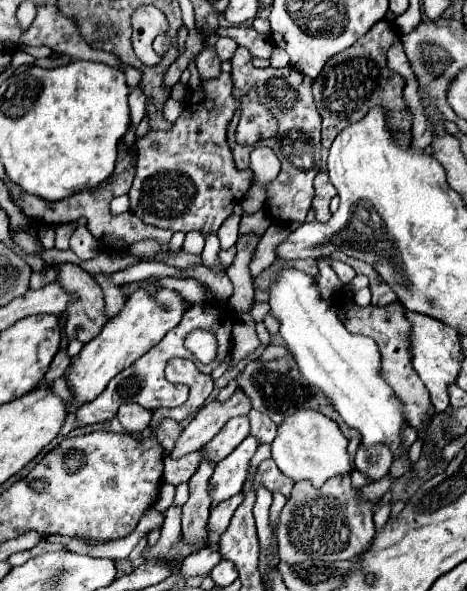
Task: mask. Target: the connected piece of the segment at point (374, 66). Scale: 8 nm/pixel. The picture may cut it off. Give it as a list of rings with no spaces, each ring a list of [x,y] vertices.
[[[382,19],[380,23],[376,23],[368,35],[364,35],[364,39],[358,39],[348,51],[342,51],[340,55],[334,55],[324,71],[314,79],[314,101],[318,107],[318,113],[322,117],[322,167],[318,171],[318,175],[314,177],[314,187],[316,187],[316,197],[312,201],[312,209],[316,211],[316,221],[326,223],[330,219],[330,199],[336,195],[334,185],[328,179],[328,171],[326,171],[326,157],[328,157],[328,149],[334,141],[334,137],[338,135],[338,131],[342,131],[346,125],[362,119],[370,107],[382,105],[394,119],[392,125],[406,129],[406,133],[400,135],[400,141],[408,143],[410,141],[410,113],[406,111],[406,105],[402,101],[402,89],[404,89],[404,79],[390,71],[386,67],[386,51],[388,47],[396,41],[396,29],[390,21]]]

